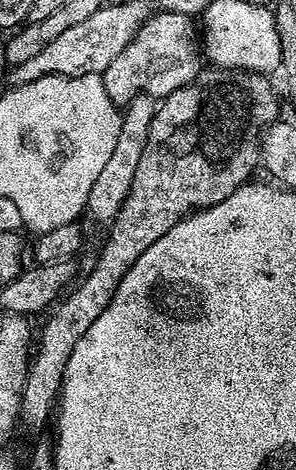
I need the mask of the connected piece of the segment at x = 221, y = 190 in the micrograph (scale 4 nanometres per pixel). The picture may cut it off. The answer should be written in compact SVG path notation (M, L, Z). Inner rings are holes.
M216 67L202 68L194 81L179 87L156 106L147 143L144 144L139 163L136 164L129 194L117 217L108 226L109 238L106 239L101 253L96 254L93 269L84 274L86 277L78 289L72 288L64 299L56 304L48 314L50 317L45 326L39 329L39 346L29 366L27 383L23 391L20 420L22 426L34 425L35 428L41 429L49 419L51 421L55 413L55 402L61 392L61 380L65 374L67 359L71 359L75 343L79 343L79 339L85 334L87 327L95 323L95 319L104 317L107 303L111 303L123 275L131 271L139 255L143 255L143 251L147 251L147 247L151 247L155 239L163 239L163 235L167 235L171 227L175 227L180 221L200 210L223 203L227 195L231 195L252 178L249 176L256 171L257 164L261 161L261 153L263 154L263 134L274 121L278 120L277 107L279 100L271 91L271 83L266 74Z

